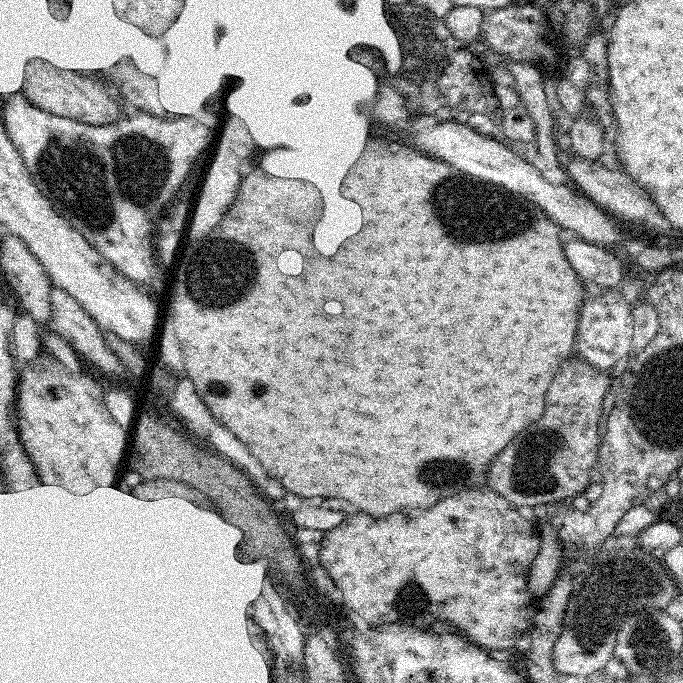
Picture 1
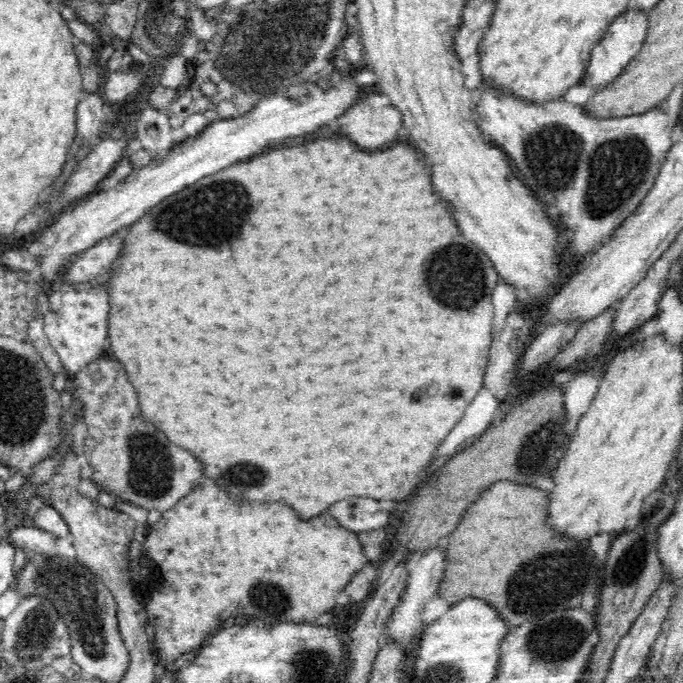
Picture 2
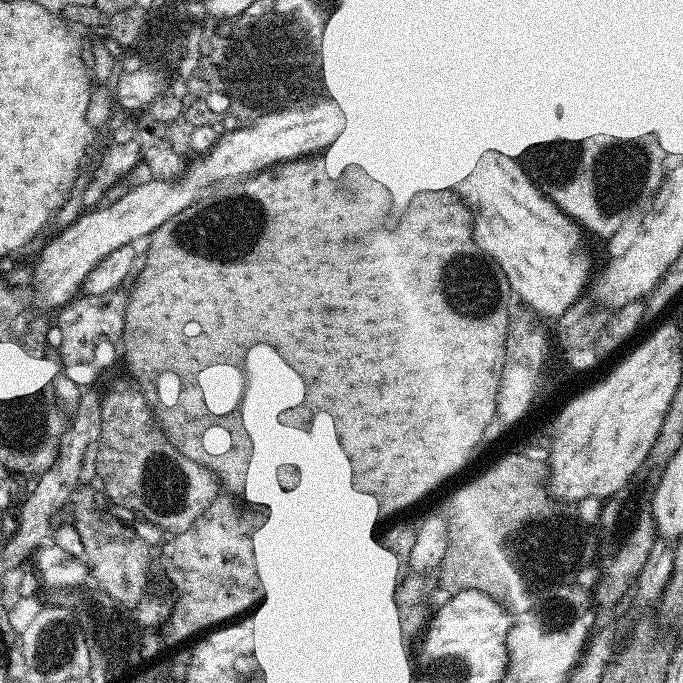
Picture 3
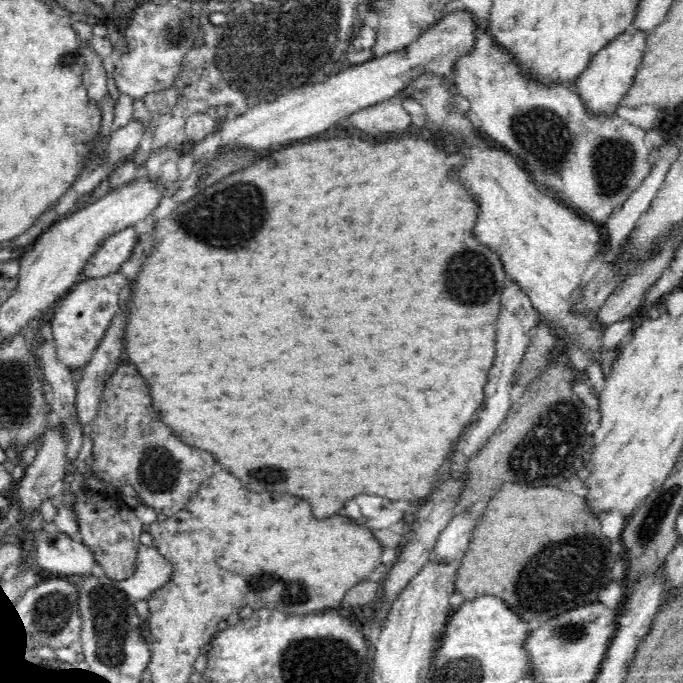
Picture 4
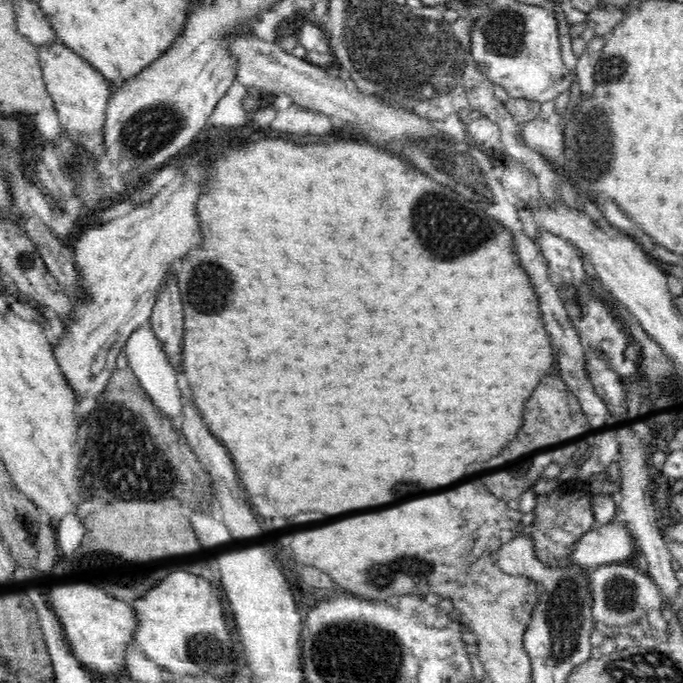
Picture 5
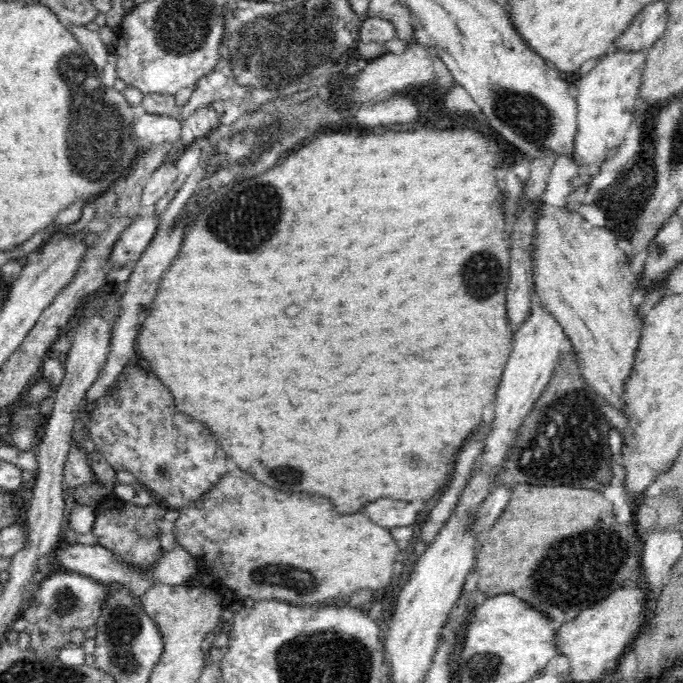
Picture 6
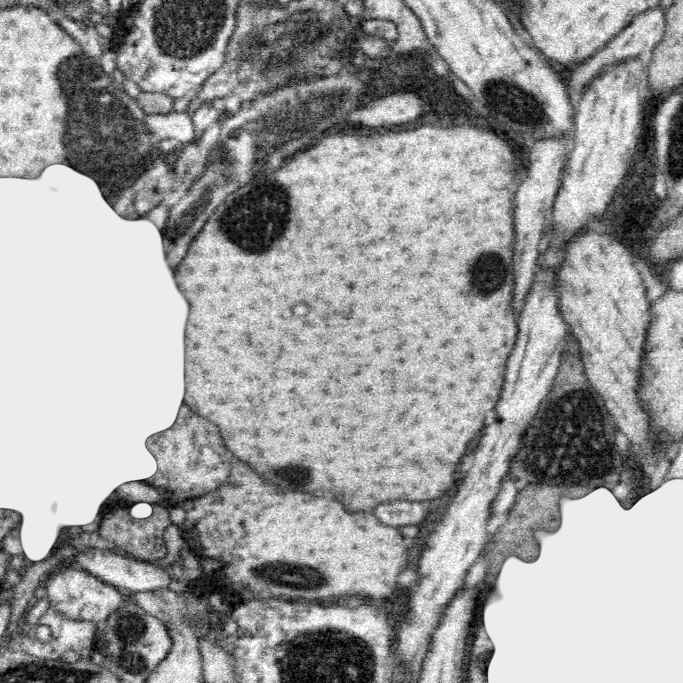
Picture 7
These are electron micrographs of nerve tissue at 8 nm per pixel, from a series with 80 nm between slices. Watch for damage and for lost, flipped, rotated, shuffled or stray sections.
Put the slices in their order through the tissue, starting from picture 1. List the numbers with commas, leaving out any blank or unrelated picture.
1, 2, 3, 4, 5, 6, 7

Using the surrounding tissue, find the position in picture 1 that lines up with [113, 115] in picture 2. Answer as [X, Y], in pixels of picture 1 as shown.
[563, 114]

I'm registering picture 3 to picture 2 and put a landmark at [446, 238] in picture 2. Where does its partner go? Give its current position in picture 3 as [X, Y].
[452, 243]

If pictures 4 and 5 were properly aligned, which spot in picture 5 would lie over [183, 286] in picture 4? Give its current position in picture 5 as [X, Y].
[502, 296]

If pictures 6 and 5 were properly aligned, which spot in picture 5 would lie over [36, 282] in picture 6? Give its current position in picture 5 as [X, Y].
[649, 293]

